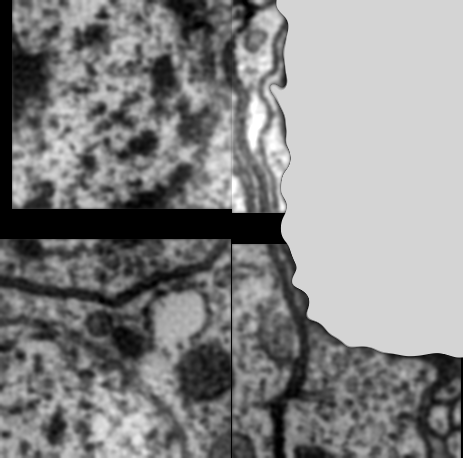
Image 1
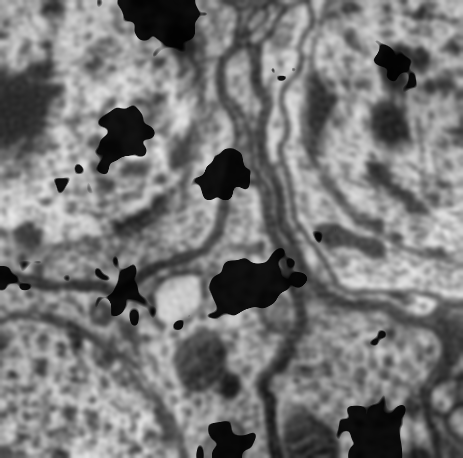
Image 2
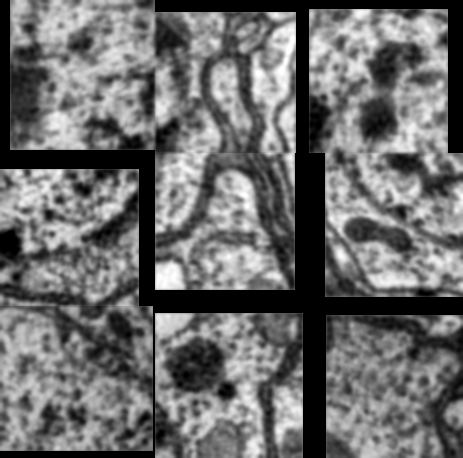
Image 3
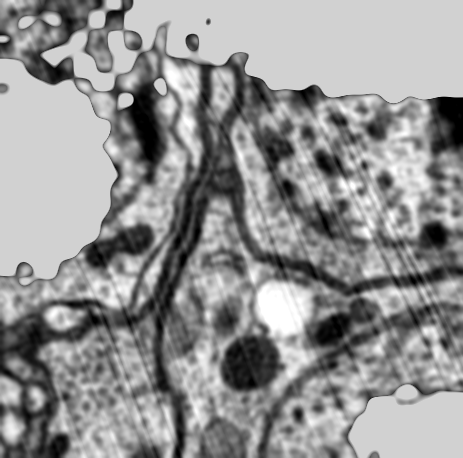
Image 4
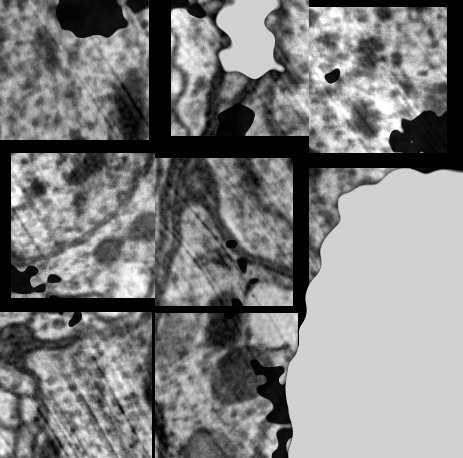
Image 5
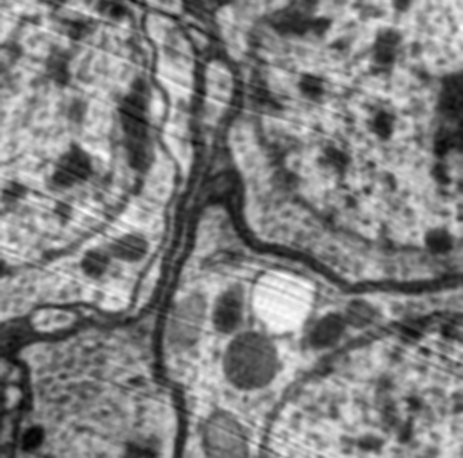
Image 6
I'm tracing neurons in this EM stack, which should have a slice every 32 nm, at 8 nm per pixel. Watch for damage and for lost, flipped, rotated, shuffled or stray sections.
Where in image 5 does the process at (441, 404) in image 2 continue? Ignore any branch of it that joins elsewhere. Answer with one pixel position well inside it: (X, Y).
(28, 410)

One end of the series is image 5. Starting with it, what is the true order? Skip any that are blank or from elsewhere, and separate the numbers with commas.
5, 6, 4, 1, 3, 2

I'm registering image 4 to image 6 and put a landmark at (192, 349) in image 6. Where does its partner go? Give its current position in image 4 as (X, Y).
(189, 355)

